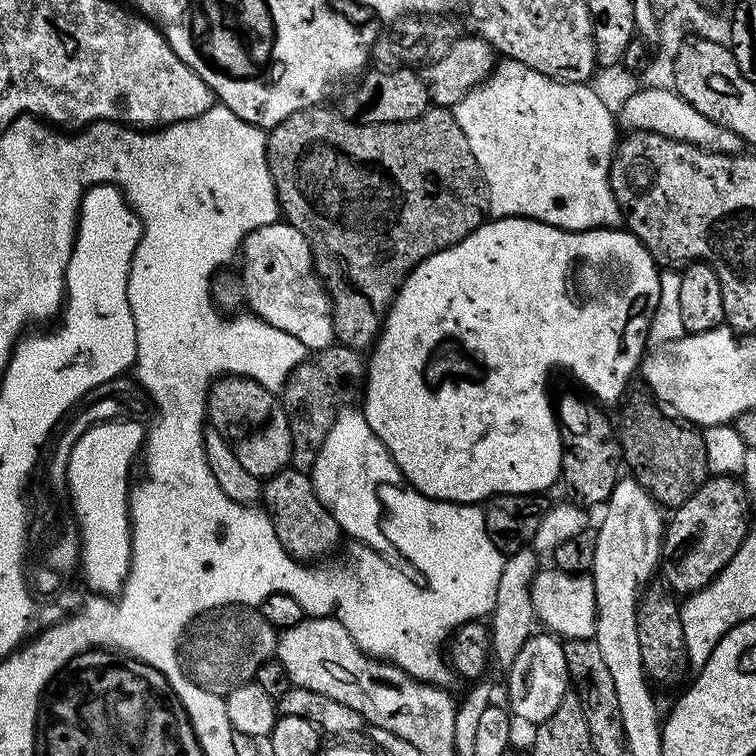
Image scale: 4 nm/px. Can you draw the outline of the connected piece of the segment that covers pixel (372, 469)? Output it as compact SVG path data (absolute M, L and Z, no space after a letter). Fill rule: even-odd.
M352 406L341 408L336 415L334 426L330 426L330 434L326 434L326 442L322 442L322 450L318 450L318 458L312 467L312 485L318 494L318 502L330 510L345 537L353 536L353 541L368 548L384 550L388 540L384 537L380 486L400 484L402 477L390 450L386 450L378 434L370 430L370 422L366 422L363 411L356 409L355 412L354 409Z

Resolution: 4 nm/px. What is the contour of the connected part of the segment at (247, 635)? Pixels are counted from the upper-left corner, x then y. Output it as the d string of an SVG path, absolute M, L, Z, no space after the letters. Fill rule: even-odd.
M229 604L226 608L205 612L189 627L182 644L182 664L188 679L202 686L202 690L210 690L210 694L226 698L238 686L255 681L258 666L275 657L277 639L278 629L270 626L270 622L266 622L259 607Z

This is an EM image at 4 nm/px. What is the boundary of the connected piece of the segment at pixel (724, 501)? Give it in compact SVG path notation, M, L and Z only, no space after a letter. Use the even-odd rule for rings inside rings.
M709 475L700 489L682 506L678 506L671 513L664 529L664 543L660 545L659 575L664 575L663 583L673 593L691 594L702 590L715 578L720 571L734 558L736 551L742 546L745 534L748 533L750 517L748 517L748 503L750 497L744 490L743 483L735 475Z

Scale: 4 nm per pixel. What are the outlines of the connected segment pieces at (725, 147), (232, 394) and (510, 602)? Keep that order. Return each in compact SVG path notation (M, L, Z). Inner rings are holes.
M644 86L637 90L618 113L618 122L627 131L660 133L666 138L685 140L687 144L697 144L699 148L708 148L712 152L736 154L742 148L738 134L710 122L673 89L665 86Z
M251 375L222 376L208 389L206 416L210 427L218 430L234 450L234 458L245 470L261 478L270 478L292 463L292 427L288 411L273 389Z
M527 547L511 553L504 561L498 582L498 594L495 595L495 606L488 622L490 656L493 665L496 664L500 670L507 670L513 664L518 650L535 633L536 619L531 587L540 566L538 559L540 558L536 550Z

